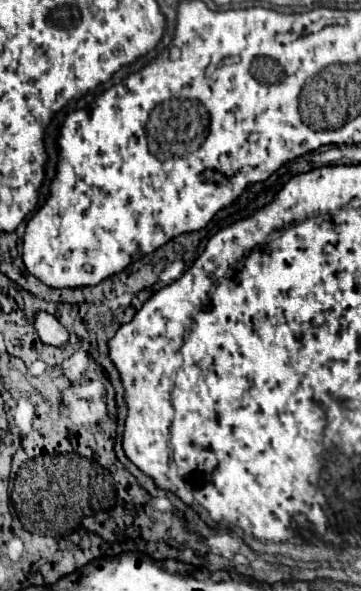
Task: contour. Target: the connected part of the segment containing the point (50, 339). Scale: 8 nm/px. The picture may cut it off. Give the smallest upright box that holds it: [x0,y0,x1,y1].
[36,313,68,347]

